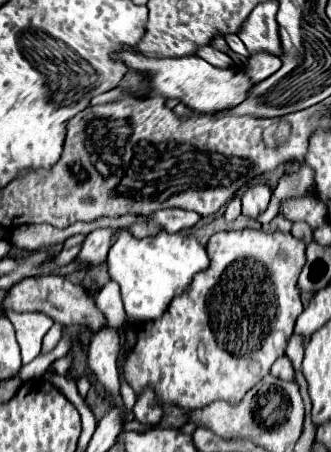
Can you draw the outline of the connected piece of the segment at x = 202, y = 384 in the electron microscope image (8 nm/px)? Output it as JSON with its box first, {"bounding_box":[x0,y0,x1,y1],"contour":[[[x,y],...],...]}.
{"bounding_box":[124,230,306,410],"contour":[[[236,230],[236,232],[218,232],[210,238],[208,242],[208,256],[210,256],[210,268],[200,272],[194,282],[190,284],[190,288],[184,292],[184,296],[178,296],[168,312],[158,318],[158,320],[152,320],[152,322],[140,322],[136,326],[136,334],[138,334],[138,342],[136,346],[132,348],[132,352],[126,356],[126,362],[124,362],[124,378],[126,382],[134,388],[134,392],[138,392],[140,388],[144,388],[144,384],[152,384],[156,388],[156,392],[160,392],[160,402],[166,404],[166,402],[172,402],[184,410],[196,410],[196,408],[204,408],[216,400],[224,400],[228,404],[238,404],[244,394],[256,386],[268,372],[270,372],[270,366],[274,364],[274,360],[278,360],[280,356],[284,356],[284,350],[286,350],[286,344],[288,344],[288,336],[286,336],[286,330],[290,328],[290,336],[292,336],[292,330],[294,330],[294,322],[296,318],[300,316],[302,312],[302,302],[300,302],[300,290],[298,290],[298,274],[304,266],[304,252],[306,252],[306,244],[298,238],[294,238],[292,234],[286,234],[286,232],[264,232],[264,230]]]}

